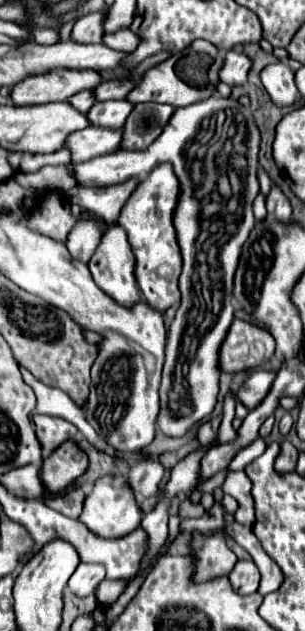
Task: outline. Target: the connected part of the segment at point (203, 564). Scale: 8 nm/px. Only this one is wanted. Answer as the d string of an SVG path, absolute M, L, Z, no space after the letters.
M196 535L192 541L192 553L198 557L194 581L208 581L212 577L228 575L238 561L220 535L210 539Z

